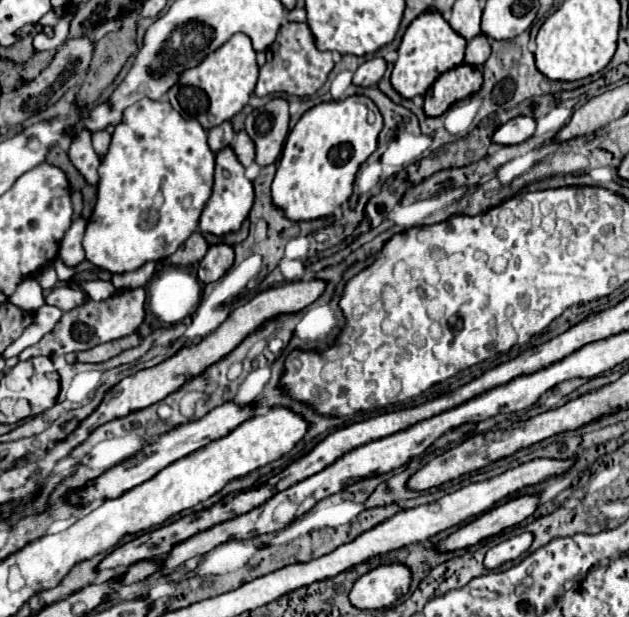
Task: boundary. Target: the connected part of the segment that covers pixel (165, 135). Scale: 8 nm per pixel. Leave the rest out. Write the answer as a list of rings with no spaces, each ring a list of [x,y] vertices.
[[[141,98],[123,110],[123,120],[115,126],[109,150],[101,158],[97,202],[89,218],[83,250],[89,262],[113,274],[141,268],[149,260],[171,256],[195,230],[205,202],[211,196],[215,172],[215,152],[207,144],[207,132],[197,120],[185,120],[167,98]]]

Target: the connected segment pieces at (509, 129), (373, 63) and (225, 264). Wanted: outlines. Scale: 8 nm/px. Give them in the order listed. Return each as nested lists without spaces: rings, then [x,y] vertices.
[[[517,116],[509,120],[507,124],[499,126],[493,132],[491,140],[501,146],[513,146],[513,144],[521,144],[527,138],[531,138],[533,132],[535,132],[535,120],[531,116]]]
[[[371,58],[355,70],[353,84],[357,84],[357,86],[377,84],[381,80],[381,76],[385,74],[385,68],[387,68],[387,62],[383,58]]]
[[[215,244],[207,250],[205,258],[199,262],[199,280],[209,284],[219,280],[233,264],[233,248],[229,244]]]

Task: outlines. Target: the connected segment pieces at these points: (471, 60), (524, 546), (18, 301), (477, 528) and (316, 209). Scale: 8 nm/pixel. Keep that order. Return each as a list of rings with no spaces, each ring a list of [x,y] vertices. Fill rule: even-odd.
[[[479,34],[467,44],[465,62],[471,64],[471,66],[481,66],[487,60],[489,54],[491,54],[491,42],[485,34]]]
[[[523,532],[523,534],[517,534],[505,542],[499,542],[497,546],[493,546],[487,554],[485,554],[485,568],[487,570],[493,570],[497,566],[501,566],[503,562],[509,562],[509,560],[515,560],[519,558],[523,552],[529,550],[533,542],[533,536],[531,532]]]
[[[25,278],[18,288],[19,290],[15,290],[9,300],[15,306],[19,306],[21,310],[35,312],[37,308],[41,308],[45,304],[43,288],[39,286],[39,282],[34,278]]]
[[[529,494],[529,496],[519,496],[511,498],[475,520],[471,520],[467,526],[461,526],[457,532],[453,532],[449,538],[437,544],[439,550],[457,550],[457,548],[469,548],[481,542],[483,538],[489,538],[493,534],[499,534],[505,528],[521,524],[525,518],[529,518],[537,508],[539,508],[539,494]]]
[[[355,94],[307,110],[287,136],[271,186],[273,204],[283,208],[289,220],[331,216],[351,196],[355,172],[375,152],[381,128],[383,116],[367,96]]]

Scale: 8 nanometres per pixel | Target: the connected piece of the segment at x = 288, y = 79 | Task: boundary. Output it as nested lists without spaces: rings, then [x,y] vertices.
[[[287,22],[279,28],[275,42],[267,48],[267,64],[261,68],[255,94],[267,96],[275,92],[287,92],[293,96],[311,96],[325,84],[333,64],[331,52],[321,52],[315,48],[315,44],[311,44],[311,32],[307,24]]]

